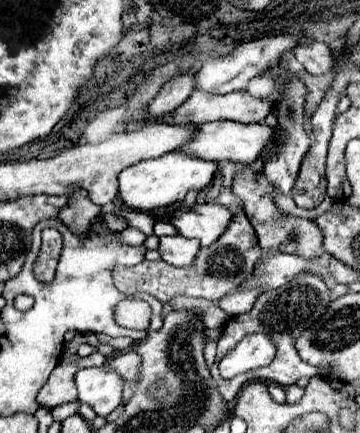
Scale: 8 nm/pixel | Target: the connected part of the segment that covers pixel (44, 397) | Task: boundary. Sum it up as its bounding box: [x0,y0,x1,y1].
[37,353,105,409]

